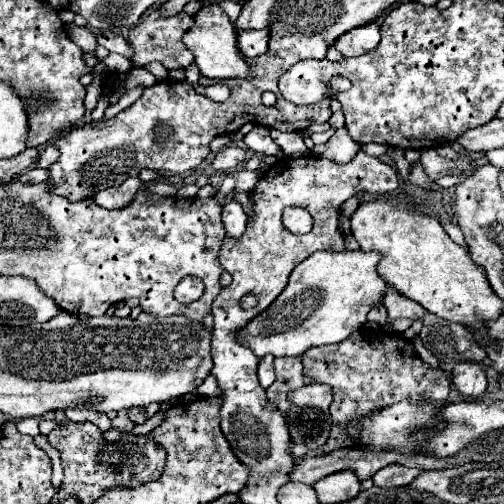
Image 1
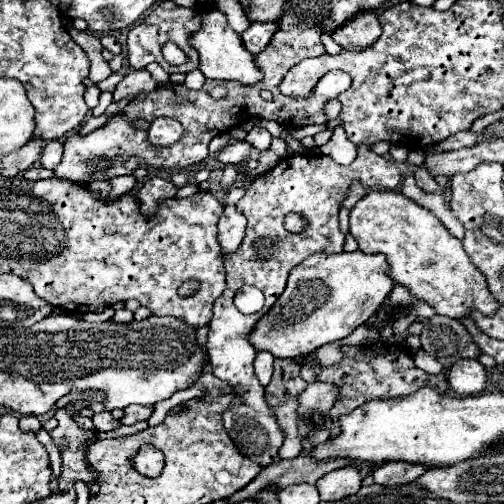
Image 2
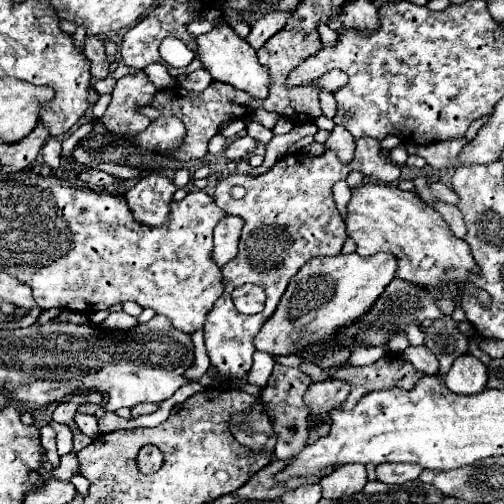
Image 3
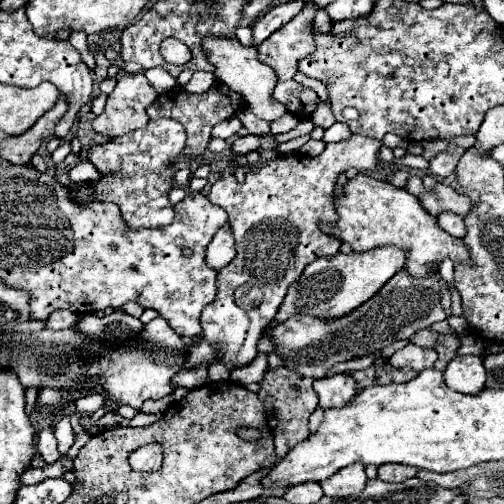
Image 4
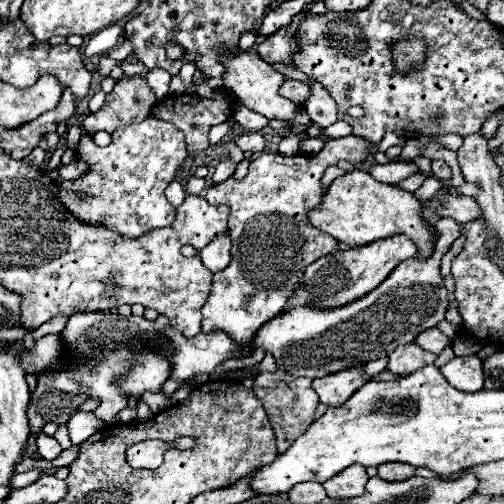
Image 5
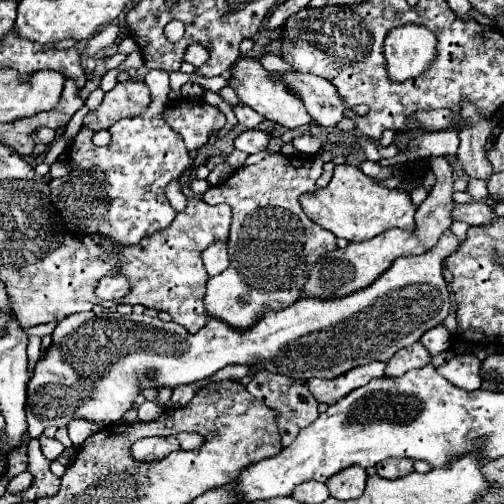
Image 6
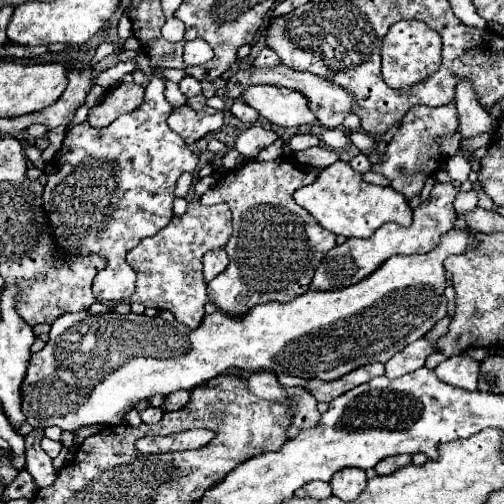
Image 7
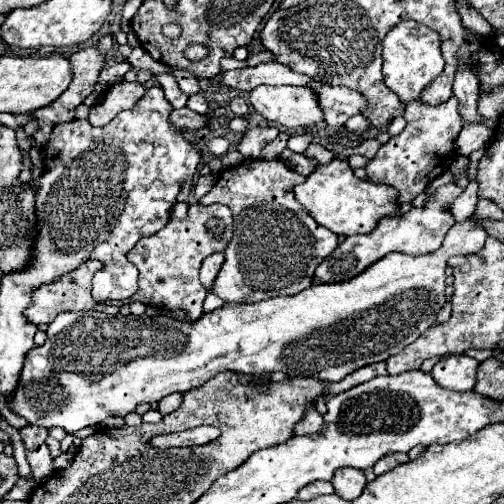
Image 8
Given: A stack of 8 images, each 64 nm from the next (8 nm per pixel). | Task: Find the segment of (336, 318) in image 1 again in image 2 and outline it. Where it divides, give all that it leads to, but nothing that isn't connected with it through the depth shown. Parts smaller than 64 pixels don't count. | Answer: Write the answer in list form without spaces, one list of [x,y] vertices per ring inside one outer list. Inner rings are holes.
[[[356,252],[340,254],[312,254],[300,262],[288,276],[288,286],[276,300],[276,304],[260,318],[260,322],[248,334],[248,342],[256,352],[270,352],[276,358],[298,358],[318,350],[324,344],[350,336],[360,324],[364,324],[392,292],[394,284],[386,274],[386,256]]]

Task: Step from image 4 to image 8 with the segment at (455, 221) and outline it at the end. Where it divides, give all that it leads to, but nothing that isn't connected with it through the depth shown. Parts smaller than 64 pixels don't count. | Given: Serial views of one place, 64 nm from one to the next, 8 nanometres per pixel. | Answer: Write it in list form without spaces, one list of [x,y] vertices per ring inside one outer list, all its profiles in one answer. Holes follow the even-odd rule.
[[[466,220],[462,224],[454,224],[442,246],[436,250],[436,252],[430,252],[430,254],[424,254],[424,256],[408,256],[408,254],[388,254],[384,256],[382,260],[378,260],[376,264],[372,264],[372,268],[368,268],[366,272],[362,272],[360,276],[348,280],[348,282],[338,282],[338,284],[312,284],[310,288],[306,288],[304,292],[296,294],[296,296],[288,296],[288,298],[270,298],[270,300],[262,300],[262,302],[254,302],[254,304],[224,304],[222,308],[210,312],[210,314],[202,314],[200,320],[196,322],[182,322],[182,320],[174,320],[174,318],[168,318],[164,314],[156,316],[156,318],[150,318],[146,314],[142,316],[122,316],[122,314],[116,314],[116,316],[108,316],[104,312],[94,312],[94,310],[88,310],[88,312],[62,312],[54,318],[54,322],[50,322],[48,326],[48,340],[44,346],[40,348],[32,348],[26,356],[26,362],[24,362],[24,370],[22,370],[22,376],[20,376],[20,384],[12,396],[12,400],[8,400],[8,408],[12,412],[16,412],[18,416],[26,418],[28,424],[36,424],[36,426],[44,426],[44,428],[52,428],[52,426],[62,426],[66,432],[74,434],[86,426],[96,426],[96,424],[102,424],[106,418],[110,416],[126,416],[128,412],[132,412],[138,404],[142,402],[148,402],[148,404],[154,404],[154,402],[160,402],[164,396],[168,394],[174,394],[174,392],[188,392],[192,388],[198,388],[200,384],[204,384],[206,380],[210,380],[212,376],[220,374],[220,372],[226,372],[226,370],[232,370],[232,372],[238,372],[238,374],[246,374],[246,376],[258,376],[258,374],[270,374],[270,372],[276,372],[276,370],[282,370],[286,372],[288,376],[308,376],[308,378],[318,378],[318,380],[326,380],[326,382],[340,382],[344,376],[352,374],[354,370],[362,368],[362,366],[368,366],[372,362],[386,362],[392,354],[398,354],[402,352],[402,348],[406,348],[408,344],[412,344],[422,332],[426,332],[430,326],[436,324],[436,316],[438,312],[442,310],[442,306],[447,303],[445,299],[446,288],[446,260],[454,254],[474,254],[474,252],[480,252],[480,248],[484,246],[484,240],[488,238],[488,234],[484,234],[484,228],[474,224],[472,220]]]

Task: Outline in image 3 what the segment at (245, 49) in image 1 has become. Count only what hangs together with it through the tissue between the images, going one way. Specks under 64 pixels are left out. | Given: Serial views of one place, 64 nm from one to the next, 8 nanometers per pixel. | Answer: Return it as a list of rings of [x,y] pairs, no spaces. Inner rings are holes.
[[[268,12],[268,14],[264,14],[262,18],[258,18],[252,24],[252,30],[246,36],[246,42],[254,50],[262,48],[266,44],[266,40],[272,38],[284,26],[284,20],[288,20],[288,12]]]

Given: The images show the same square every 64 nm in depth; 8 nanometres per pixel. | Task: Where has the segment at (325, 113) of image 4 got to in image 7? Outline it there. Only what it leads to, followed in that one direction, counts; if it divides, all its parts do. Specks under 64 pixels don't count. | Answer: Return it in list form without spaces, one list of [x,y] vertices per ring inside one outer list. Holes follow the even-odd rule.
[[[276,66],[276,68],[248,68],[248,70],[242,70],[238,74],[234,74],[230,78],[232,82],[238,82],[238,96],[244,88],[248,88],[248,84],[274,84],[274,86],[286,86],[286,88],[294,88],[296,92],[304,94],[306,100],[308,100],[308,106],[312,108],[312,112],[316,114],[318,122],[324,126],[324,128],[338,128],[342,124],[342,120],[350,114],[350,108],[352,108],[352,96],[348,96],[348,92],[344,92],[344,88],[332,84],[330,80],[326,78],[320,78],[320,76],[314,76],[310,72],[296,72],[288,66]]]

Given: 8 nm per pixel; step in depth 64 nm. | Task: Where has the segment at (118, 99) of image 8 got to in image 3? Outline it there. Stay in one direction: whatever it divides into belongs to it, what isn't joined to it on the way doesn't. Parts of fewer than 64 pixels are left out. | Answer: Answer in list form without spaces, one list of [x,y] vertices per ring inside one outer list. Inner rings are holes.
[[[132,72],[128,76],[122,76],[116,82],[116,88],[112,92],[112,102],[102,116],[102,126],[110,134],[138,134],[144,128],[148,128],[150,120],[136,112],[138,106],[146,106],[152,96],[156,94],[156,86],[148,80],[144,72]]]

